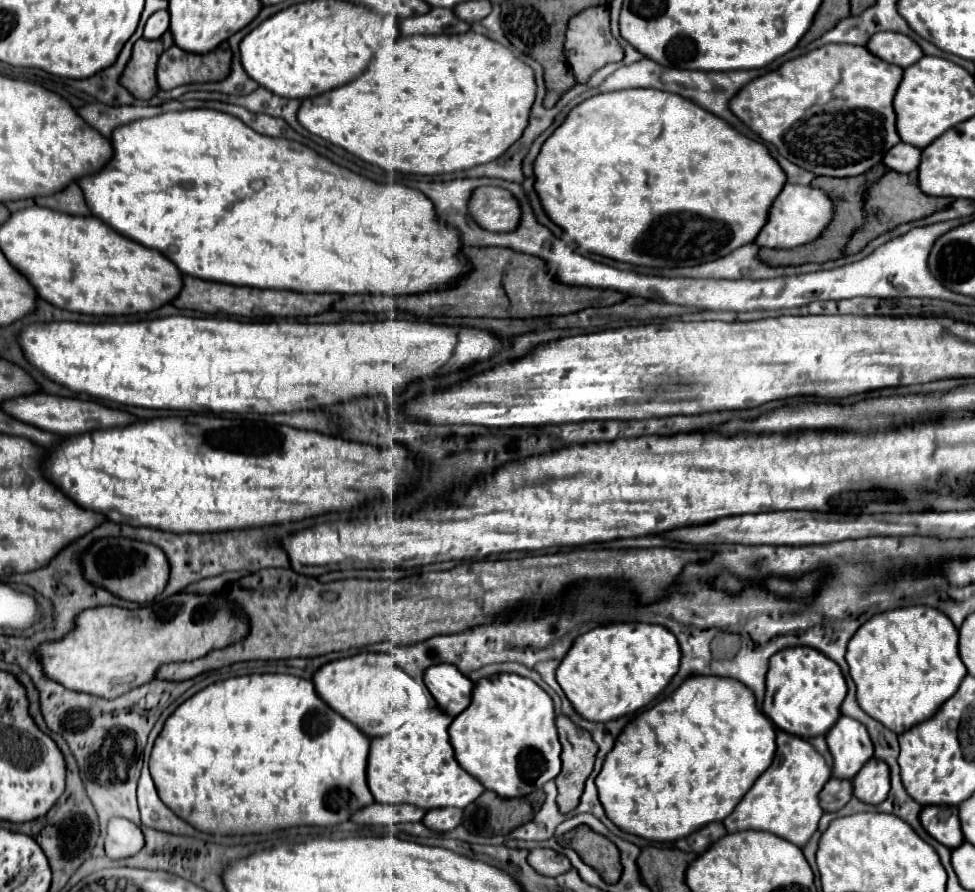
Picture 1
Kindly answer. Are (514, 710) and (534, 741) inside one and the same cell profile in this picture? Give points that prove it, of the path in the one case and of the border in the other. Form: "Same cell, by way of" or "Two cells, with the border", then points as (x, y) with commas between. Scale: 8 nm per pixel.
Same cell, by way of (530, 740)

